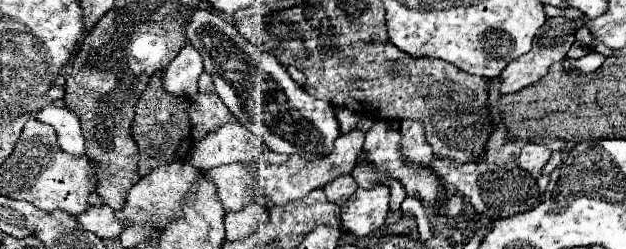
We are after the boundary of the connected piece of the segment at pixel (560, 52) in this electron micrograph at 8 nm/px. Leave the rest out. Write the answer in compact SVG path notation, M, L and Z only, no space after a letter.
M563 16L547 18L547 22L545 22L545 24L539 28L539 32L535 34L531 52L527 52L527 54L519 56L517 60L509 62L507 68L503 70L503 74L501 74L501 94L519 92L521 88L525 88L525 86L529 86L529 84L539 82L539 80L547 74L547 70L549 70L549 66L551 66L553 62L559 62L559 60L563 60L563 58L567 56L569 48L571 48L573 42L575 42L575 32L577 32L577 30L579 30L579 28L577 28L575 20L571 20L571 18L563 18Z

